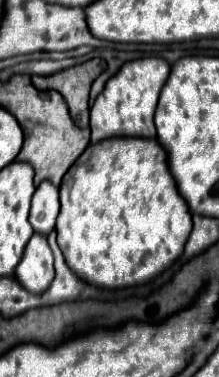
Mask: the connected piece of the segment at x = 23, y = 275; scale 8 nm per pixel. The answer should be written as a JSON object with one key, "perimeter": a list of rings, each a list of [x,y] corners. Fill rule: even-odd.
{"perimeter":[[[34,233],[24,249],[22,261],[16,267],[16,277],[32,293],[42,293],[52,283],[54,277],[54,255],[46,241],[46,235]]]}

